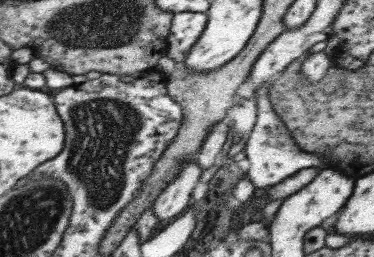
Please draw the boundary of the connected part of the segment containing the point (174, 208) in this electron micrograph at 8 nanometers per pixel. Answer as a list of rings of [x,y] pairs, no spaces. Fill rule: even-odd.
[[[189,160],[179,168],[179,174],[167,183],[153,202],[153,213],[159,221],[168,222],[187,208],[191,191],[201,175],[195,160]]]

